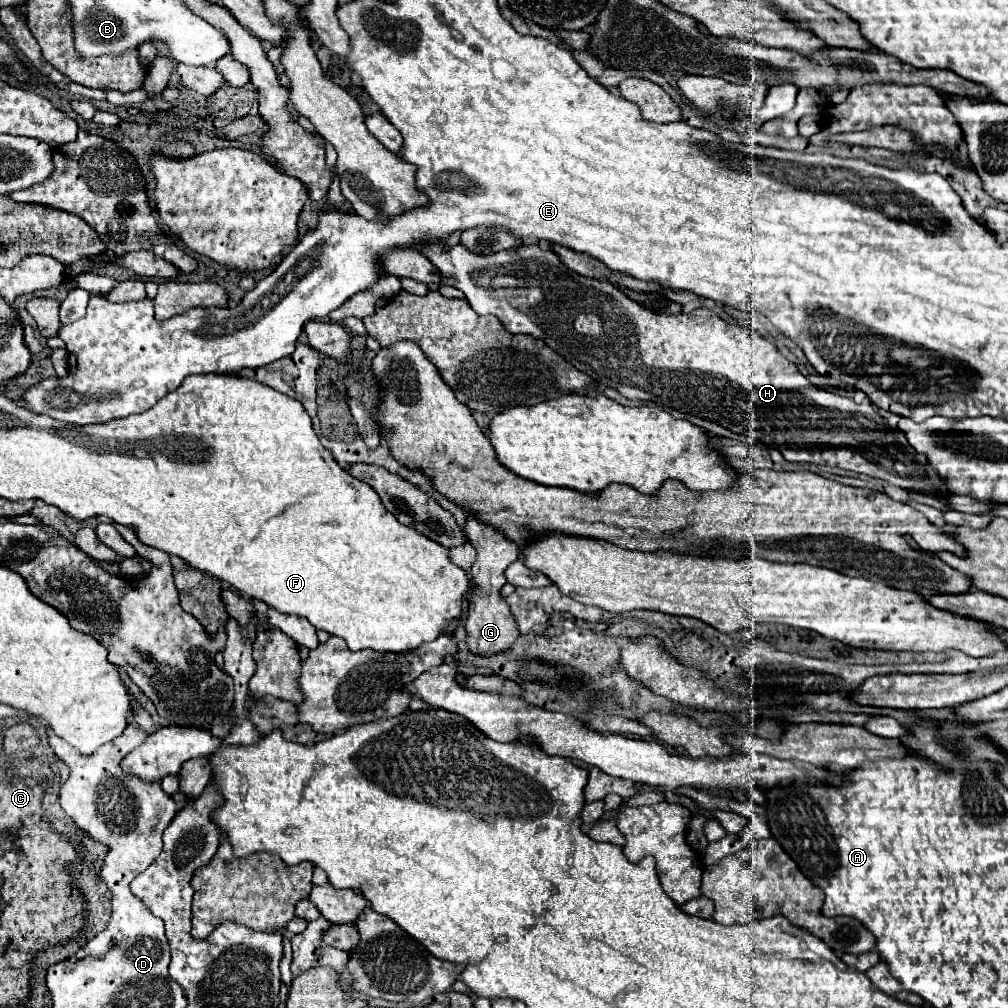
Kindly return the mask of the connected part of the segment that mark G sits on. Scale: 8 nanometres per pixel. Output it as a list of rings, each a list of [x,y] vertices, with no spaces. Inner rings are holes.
[[[468,513],[468,517],[466,517],[464,531],[466,531],[468,541],[476,549],[476,561],[470,569],[470,577],[476,585],[476,595],[470,597],[468,619],[466,619],[466,633],[468,633],[466,645],[468,645],[470,653],[480,655],[480,657],[490,657],[490,655],[508,651],[520,635],[518,625],[508,609],[508,603],[500,597],[500,589],[506,583],[504,571],[510,563],[514,563],[520,557],[520,549],[516,543],[508,541],[508,537],[504,537],[504,533],[500,533],[498,529],[492,529],[492,525],[484,525],[482,521],[476,521],[476,517],[472,517],[472,513]]]

